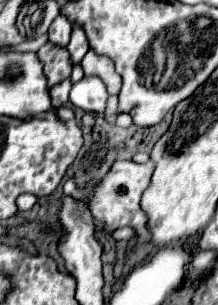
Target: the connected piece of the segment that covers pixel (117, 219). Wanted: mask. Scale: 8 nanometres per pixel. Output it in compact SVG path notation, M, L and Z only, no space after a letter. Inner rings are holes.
M117 159L111 169L105 173L105 177L89 191L85 193L83 187L77 185L75 179L67 179L63 189L67 195L75 197L75 199L87 199L89 201L89 211L97 221L105 223L105 229L113 231L117 227L131 227L135 231L135 239L137 243L145 243L147 241L147 215L143 213L143 209L139 207L141 195L143 191L149 187L151 183L151 175L153 175L153 163L135 163L135 161L121 161Z

